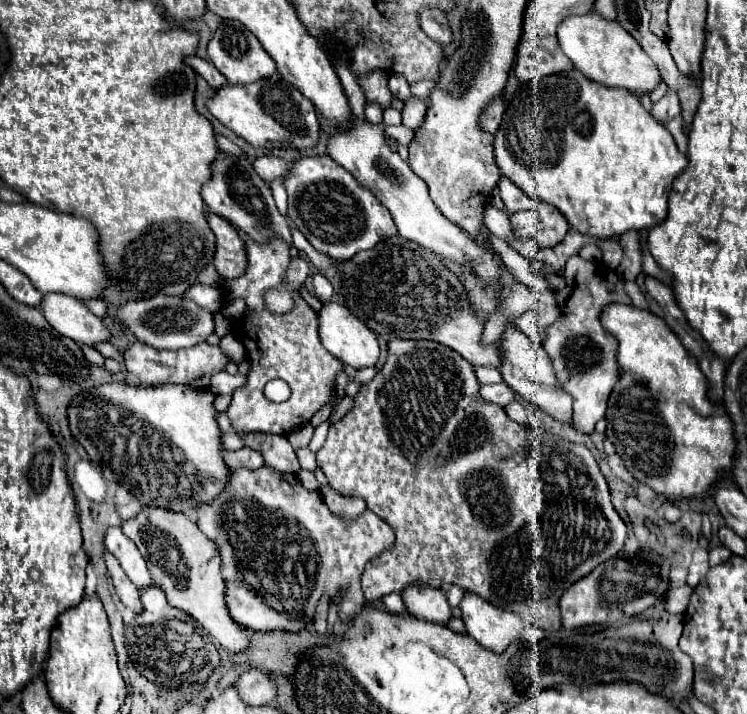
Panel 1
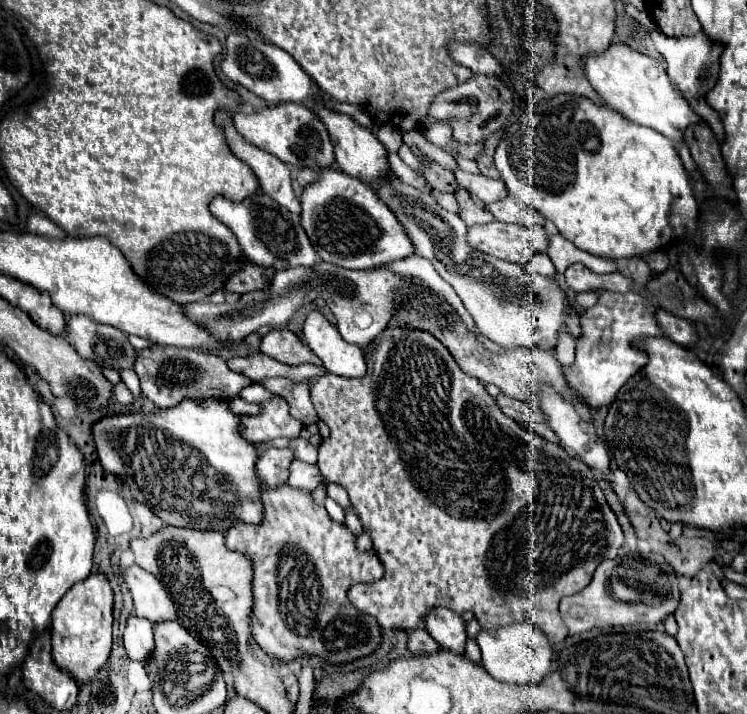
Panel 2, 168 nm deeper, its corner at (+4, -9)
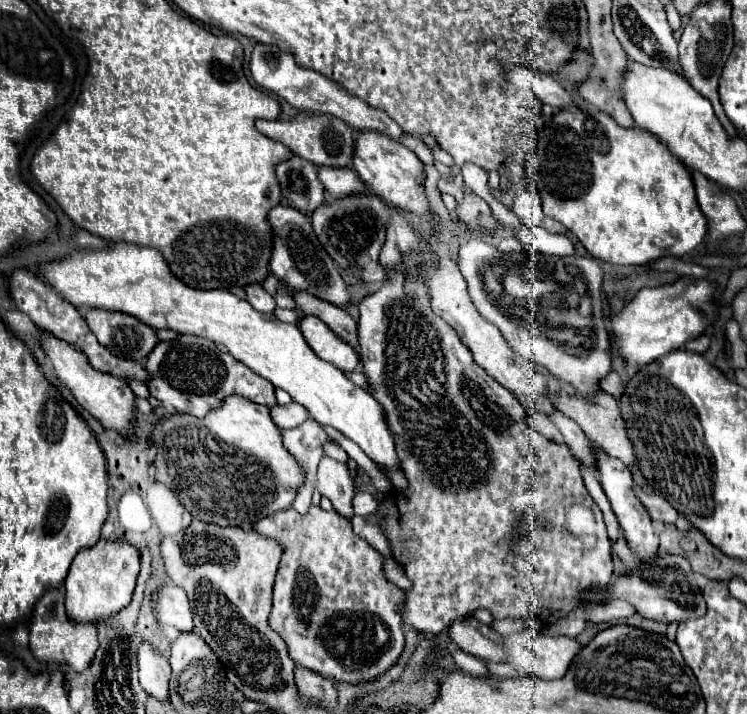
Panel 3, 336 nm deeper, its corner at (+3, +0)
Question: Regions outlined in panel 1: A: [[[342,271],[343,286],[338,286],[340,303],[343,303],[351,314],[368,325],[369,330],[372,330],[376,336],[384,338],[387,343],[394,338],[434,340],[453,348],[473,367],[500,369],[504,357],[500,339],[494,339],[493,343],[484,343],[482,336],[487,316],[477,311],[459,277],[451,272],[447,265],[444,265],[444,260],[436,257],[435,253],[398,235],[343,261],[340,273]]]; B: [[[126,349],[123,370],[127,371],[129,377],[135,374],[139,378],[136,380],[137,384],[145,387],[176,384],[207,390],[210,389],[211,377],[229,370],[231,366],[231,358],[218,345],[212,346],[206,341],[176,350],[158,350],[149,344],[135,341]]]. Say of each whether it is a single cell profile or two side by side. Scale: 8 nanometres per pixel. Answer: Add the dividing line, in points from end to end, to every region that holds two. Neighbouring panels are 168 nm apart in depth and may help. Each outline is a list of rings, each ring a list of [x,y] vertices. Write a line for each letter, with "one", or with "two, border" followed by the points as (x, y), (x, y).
A: one
B: one

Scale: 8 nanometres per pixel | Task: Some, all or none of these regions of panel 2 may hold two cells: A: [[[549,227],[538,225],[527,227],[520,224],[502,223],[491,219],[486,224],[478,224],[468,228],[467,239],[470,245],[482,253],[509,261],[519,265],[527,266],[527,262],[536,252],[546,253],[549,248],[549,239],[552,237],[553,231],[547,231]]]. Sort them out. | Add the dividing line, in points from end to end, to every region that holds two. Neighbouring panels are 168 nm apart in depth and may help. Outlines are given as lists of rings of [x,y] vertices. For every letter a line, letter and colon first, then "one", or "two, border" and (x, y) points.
A: one

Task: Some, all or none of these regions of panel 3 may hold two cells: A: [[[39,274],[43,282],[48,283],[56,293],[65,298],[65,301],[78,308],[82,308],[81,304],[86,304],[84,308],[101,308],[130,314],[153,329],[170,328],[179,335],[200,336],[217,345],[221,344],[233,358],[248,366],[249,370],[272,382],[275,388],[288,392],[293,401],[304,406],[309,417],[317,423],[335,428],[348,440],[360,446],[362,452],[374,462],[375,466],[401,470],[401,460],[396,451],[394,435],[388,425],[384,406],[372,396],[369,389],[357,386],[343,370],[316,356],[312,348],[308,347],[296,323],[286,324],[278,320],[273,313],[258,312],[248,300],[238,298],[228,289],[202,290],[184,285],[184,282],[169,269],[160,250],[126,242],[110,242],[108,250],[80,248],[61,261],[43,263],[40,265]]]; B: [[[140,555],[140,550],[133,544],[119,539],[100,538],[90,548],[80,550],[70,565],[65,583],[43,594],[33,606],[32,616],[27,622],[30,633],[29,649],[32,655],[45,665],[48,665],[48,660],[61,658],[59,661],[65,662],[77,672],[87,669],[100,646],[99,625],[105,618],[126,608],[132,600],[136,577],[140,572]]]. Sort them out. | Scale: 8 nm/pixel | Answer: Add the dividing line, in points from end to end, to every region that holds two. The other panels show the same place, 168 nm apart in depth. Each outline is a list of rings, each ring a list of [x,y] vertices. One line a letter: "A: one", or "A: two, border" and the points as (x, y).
A: one
B: two, border (64, 584), (66, 614), (74, 621), (94, 621), (98, 625)

